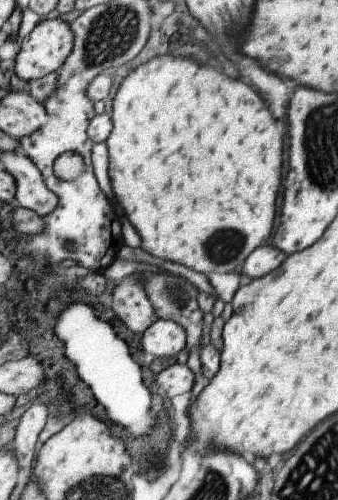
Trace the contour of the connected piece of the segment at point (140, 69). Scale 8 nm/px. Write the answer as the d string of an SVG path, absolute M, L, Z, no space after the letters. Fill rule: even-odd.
M157 55L147 60L147 63L135 66L130 72L126 72L118 85L111 105L112 128L108 138L104 141L108 155L109 181L111 189L123 207L129 223L135 227L135 231L141 237L141 249L149 255L155 255L159 259L167 259L173 263L181 263L193 271L199 273L209 272L235 272L244 262L245 257L259 244L263 244L271 231L273 217L275 217L275 193L281 181L281 151L283 151L283 123L275 123L275 117L271 111L267 111L259 99L259 95L241 83L239 79L233 79L225 75L223 71L217 71L209 65L201 65L195 59L189 57L171 57L169 55ZM187 253L193 253L191 261L187 259Z

